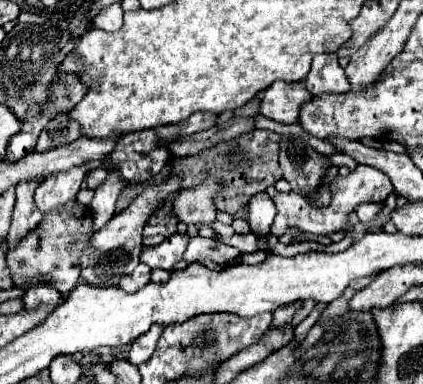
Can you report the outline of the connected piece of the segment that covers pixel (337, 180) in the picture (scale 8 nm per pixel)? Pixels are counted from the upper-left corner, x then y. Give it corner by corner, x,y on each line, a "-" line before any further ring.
358,164
356,170
352,170
348,176
334,176
334,180
330,180
328,186
330,186
332,200
328,206
322,206
322,208
314,206
310,196
298,194
294,190
286,194
276,192
276,196
272,198
272,202
276,204
276,218
274,218
270,232
280,238
288,228
300,228
302,232
310,232
314,236
330,236
334,232
348,228
348,214
354,212
356,206
364,202
382,202
394,190
386,174
382,174
380,170
374,170
372,166
364,166
364,164

